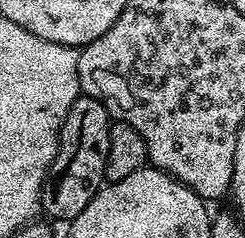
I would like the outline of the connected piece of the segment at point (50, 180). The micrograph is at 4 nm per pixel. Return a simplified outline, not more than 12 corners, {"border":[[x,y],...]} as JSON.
{"border":[[79,96],[61,122],[41,210],[72,220],[105,182],[111,119]]}

